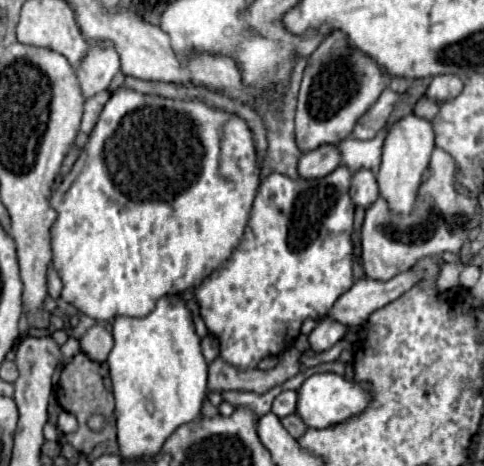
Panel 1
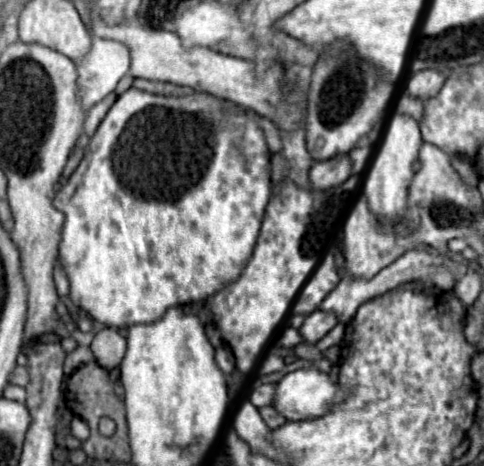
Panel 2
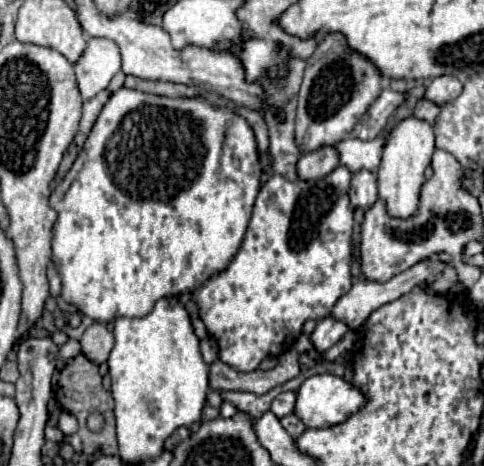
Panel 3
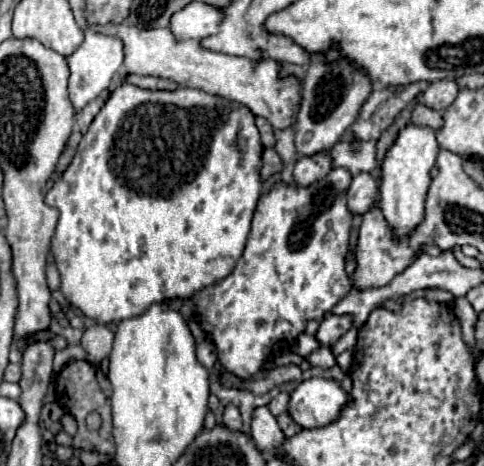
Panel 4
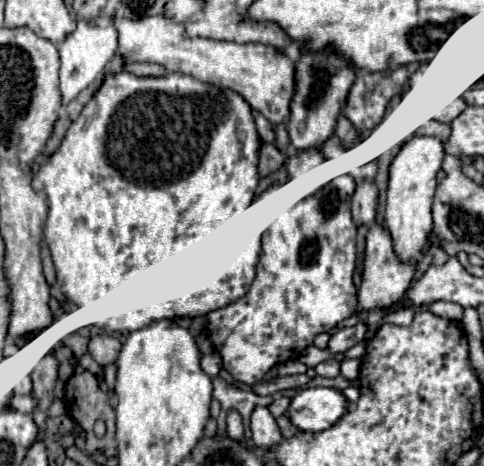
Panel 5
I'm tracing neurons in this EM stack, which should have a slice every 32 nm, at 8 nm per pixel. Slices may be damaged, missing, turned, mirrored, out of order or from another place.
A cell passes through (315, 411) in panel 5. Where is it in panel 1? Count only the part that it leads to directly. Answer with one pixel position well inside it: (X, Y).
(325, 400)

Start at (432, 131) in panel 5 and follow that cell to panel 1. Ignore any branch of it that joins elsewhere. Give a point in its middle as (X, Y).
(424, 107)

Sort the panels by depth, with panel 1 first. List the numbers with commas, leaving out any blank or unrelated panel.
1, 3, 2, 4, 5

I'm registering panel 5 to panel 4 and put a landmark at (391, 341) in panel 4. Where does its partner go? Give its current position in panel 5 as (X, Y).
(399, 352)

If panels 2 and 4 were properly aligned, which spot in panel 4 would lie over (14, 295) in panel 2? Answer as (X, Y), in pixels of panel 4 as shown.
(7, 292)

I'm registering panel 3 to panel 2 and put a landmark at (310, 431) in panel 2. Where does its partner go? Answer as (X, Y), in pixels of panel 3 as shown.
(326, 438)

